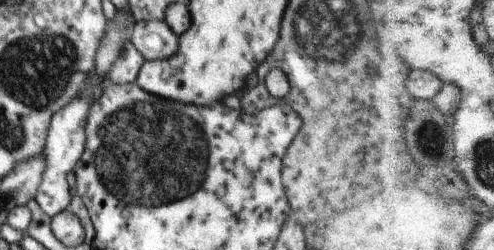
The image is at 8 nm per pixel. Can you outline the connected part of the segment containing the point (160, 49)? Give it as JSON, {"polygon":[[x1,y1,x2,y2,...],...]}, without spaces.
{"polygon":[[165,21,135,22,130,29,129,41,142,54,145,61,168,60,179,48,176,36]]}

